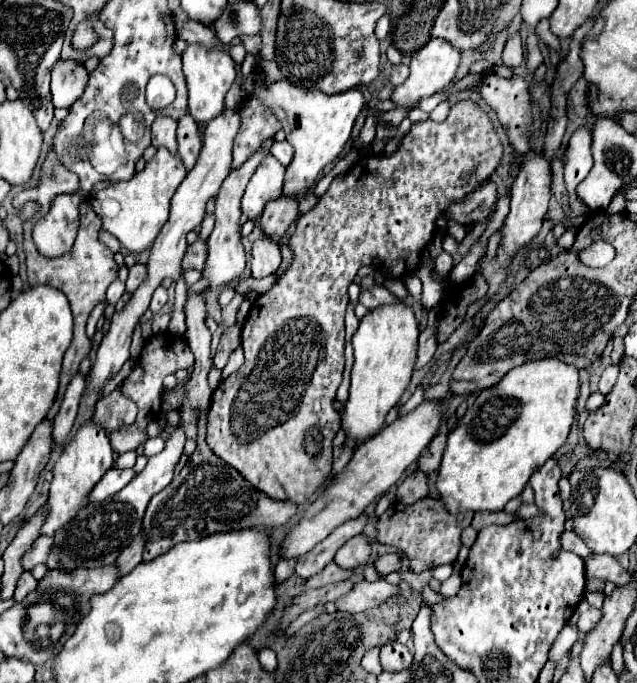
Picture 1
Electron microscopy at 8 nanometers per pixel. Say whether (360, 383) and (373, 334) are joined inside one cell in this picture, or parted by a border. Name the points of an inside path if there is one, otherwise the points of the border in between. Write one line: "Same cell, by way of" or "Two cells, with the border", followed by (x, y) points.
Same cell, by way of (368, 380)

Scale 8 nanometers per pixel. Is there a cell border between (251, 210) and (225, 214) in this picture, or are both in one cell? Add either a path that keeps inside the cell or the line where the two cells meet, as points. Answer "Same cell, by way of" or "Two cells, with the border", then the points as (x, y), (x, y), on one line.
Two cells, with the border (242, 213), (241, 201), (245, 189), (253, 173), (255, 173), (255, 169), (269, 153)

